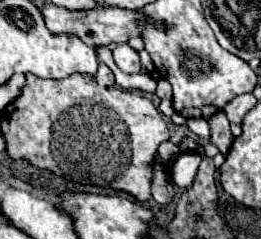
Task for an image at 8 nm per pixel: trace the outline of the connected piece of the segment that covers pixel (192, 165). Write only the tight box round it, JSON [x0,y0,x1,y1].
[171,152,201,190]

